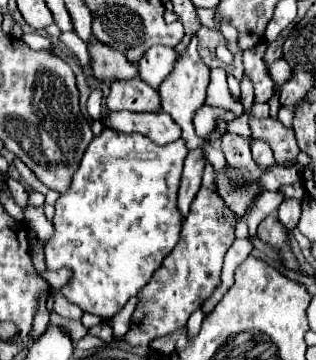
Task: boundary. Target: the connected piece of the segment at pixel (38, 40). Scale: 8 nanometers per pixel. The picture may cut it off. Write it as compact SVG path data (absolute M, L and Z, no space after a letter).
M25 33L25 37L23 37L23 41L31 47L31 49L51 49L51 41L45 37L45 35L41 35L41 33Z

